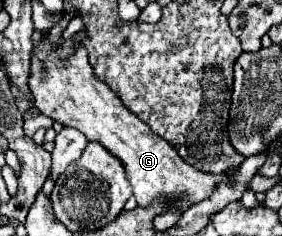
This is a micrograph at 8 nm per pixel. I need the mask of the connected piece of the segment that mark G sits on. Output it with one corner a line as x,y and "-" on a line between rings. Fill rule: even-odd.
46,34
46,40
32,54
30,72
32,74
28,82
30,90
34,92
32,96
36,108
54,122
72,126
80,130
90,142
100,142
106,150
110,150
124,164
140,208
150,206
154,198
168,198
172,212
184,212
196,200
208,198
220,182
232,182
226,174
202,172
184,162
164,138
154,134
120,102
120,98
106,84
94,78
92,66
88,64
88,54
82,46
76,46
76,52
66,62
62,62
54,52
50,52
-
42,62
46,64
46,72
42,72

